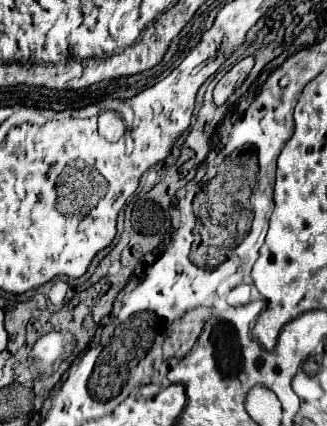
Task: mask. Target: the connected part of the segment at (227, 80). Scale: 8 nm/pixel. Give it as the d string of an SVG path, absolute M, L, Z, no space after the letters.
M246 57L246 59L242 59L242 61L238 61L238 63L216 83L216 87L214 87L214 103L216 103L216 105L222 105L222 103L234 93L234 89L250 75L252 67L254 67L254 57Z

